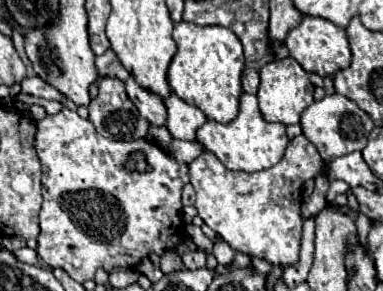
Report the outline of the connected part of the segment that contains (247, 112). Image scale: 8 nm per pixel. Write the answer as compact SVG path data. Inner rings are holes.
M243 94L237 118L229 124L217 124L213 120L205 122L197 132L197 142L201 142L205 150L213 152L229 170L259 172L275 166L283 158L289 138L285 124L267 122L257 106L257 98L253 94Z

